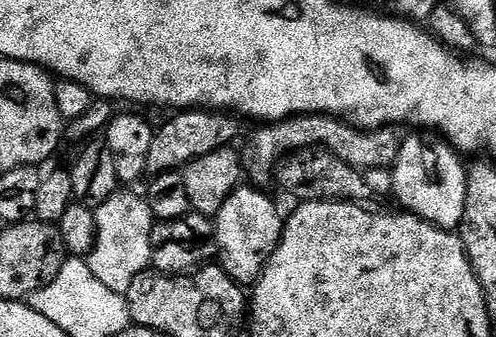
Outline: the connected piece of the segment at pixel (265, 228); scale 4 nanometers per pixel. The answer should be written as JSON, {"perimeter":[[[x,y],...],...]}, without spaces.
{"perimeter":[[[239,187],[236,191],[234,188],[220,205],[213,222],[215,243],[228,259],[228,273],[239,283],[254,284],[263,272],[265,252],[276,242],[281,231],[281,211],[276,200],[271,200],[267,195],[258,195],[251,187]]]}

